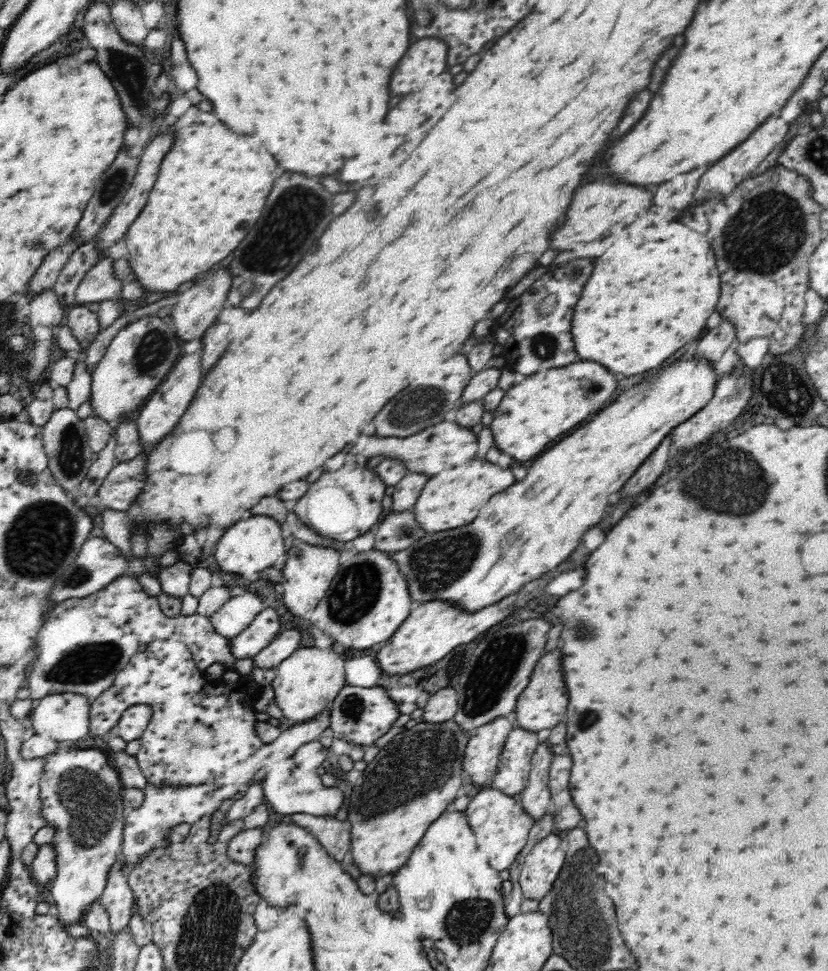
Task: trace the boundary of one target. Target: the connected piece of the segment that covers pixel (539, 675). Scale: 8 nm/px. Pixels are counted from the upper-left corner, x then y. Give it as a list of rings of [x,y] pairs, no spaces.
[[[559,648],[548,651],[538,660],[536,668],[530,674],[530,682],[526,684],[524,692],[518,694],[516,709],[512,714],[514,727],[522,727],[529,732],[544,735],[554,726],[563,723],[568,711],[568,689],[564,683],[562,670],[562,651]]]

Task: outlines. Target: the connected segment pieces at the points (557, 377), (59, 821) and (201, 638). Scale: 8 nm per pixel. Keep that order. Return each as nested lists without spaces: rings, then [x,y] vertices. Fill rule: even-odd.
[[[577,361],[559,369],[548,369],[528,375],[520,384],[515,384],[506,391],[502,402],[492,412],[493,420],[490,428],[494,445],[514,457],[516,462],[532,460],[540,452],[544,452],[552,442],[560,440],[562,434],[578,428],[578,424],[582,424],[586,418],[590,418],[592,414],[602,410],[612,400],[616,386],[618,386],[618,382],[616,382],[614,374],[610,374],[598,362]]]
[[[73,746],[56,747],[56,751],[46,758],[46,764],[40,782],[42,797],[42,817],[46,825],[56,827],[53,846],[56,852],[56,878],[52,880],[51,894],[54,898],[53,917],[61,926],[80,924],[86,910],[99,900],[107,884],[111,866],[119,860],[123,846],[123,824],[127,811],[120,790],[123,788],[114,767],[108,762],[108,754],[100,749],[79,749]]]
[[[118,576],[114,582],[110,582],[98,592],[90,593],[87,597],[69,598],[59,602],[49,610],[37,634],[36,660],[30,664],[25,683],[30,692],[29,698],[40,699],[48,694],[73,692],[85,696],[90,703],[94,702],[100,694],[112,686],[118,672],[138,653],[140,646],[149,645],[154,640],[172,638],[176,632],[180,634],[182,642],[190,646],[194,662],[201,671],[205,671],[216,662],[222,664],[225,670],[236,671],[235,658],[228,647],[228,639],[216,632],[209,617],[196,612],[190,616],[180,614],[176,615],[176,618],[168,618],[160,609],[157,597],[149,596],[135,577]]]

